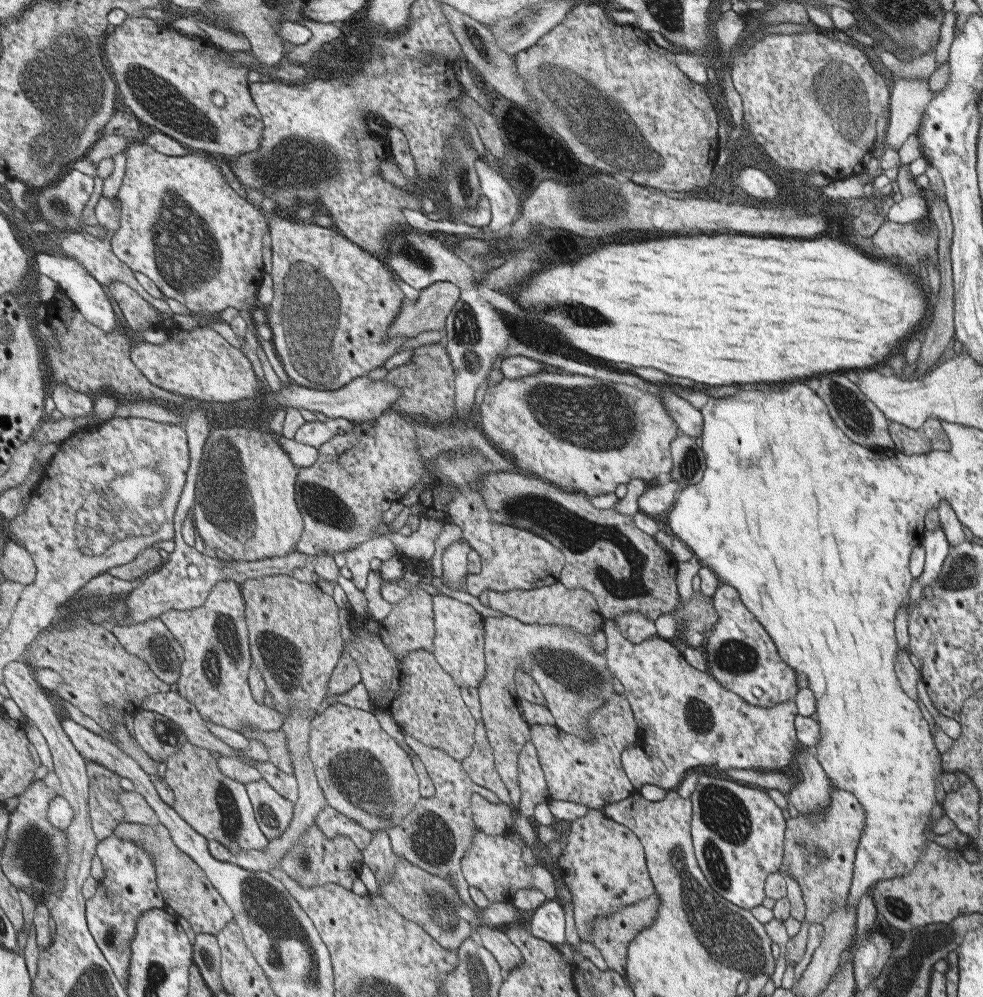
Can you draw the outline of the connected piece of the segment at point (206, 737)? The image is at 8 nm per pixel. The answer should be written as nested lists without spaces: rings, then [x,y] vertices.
[[[161,692],[145,698],[143,709],[158,712],[175,720],[188,735],[190,742],[217,751],[223,756],[239,756],[241,752],[211,730],[195,704],[178,692]]]

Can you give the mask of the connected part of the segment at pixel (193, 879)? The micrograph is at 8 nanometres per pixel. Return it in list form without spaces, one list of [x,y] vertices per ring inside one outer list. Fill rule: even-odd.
[[[130,822],[122,823],[116,832],[119,838],[140,843],[153,855],[157,866],[160,886],[164,890],[166,900],[178,915],[185,917],[198,934],[221,934],[237,916],[225,896],[216,888],[209,874],[190,856],[184,852],[174,840],[171,830],[164,824],[150,826]]]

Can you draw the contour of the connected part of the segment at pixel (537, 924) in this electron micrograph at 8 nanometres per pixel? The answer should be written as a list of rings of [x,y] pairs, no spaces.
[[[546,900],[536,909],[528,924],[538,938],[553,944],[564,944],[566,942],[564,915],[565,910],[558,900]]]

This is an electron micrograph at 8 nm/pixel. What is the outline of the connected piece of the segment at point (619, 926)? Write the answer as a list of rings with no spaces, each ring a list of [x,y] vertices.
[[[655,891],[650,897],[645,898],[634,905],[625,906],[619,912],[608,916],[598,916],[593,920],[592,944],[603,954],[609,969],[617,971],[622,977],[626,976],[627,948],[629,942],[647,926],[650,926],[657,917],[659,898]]]

